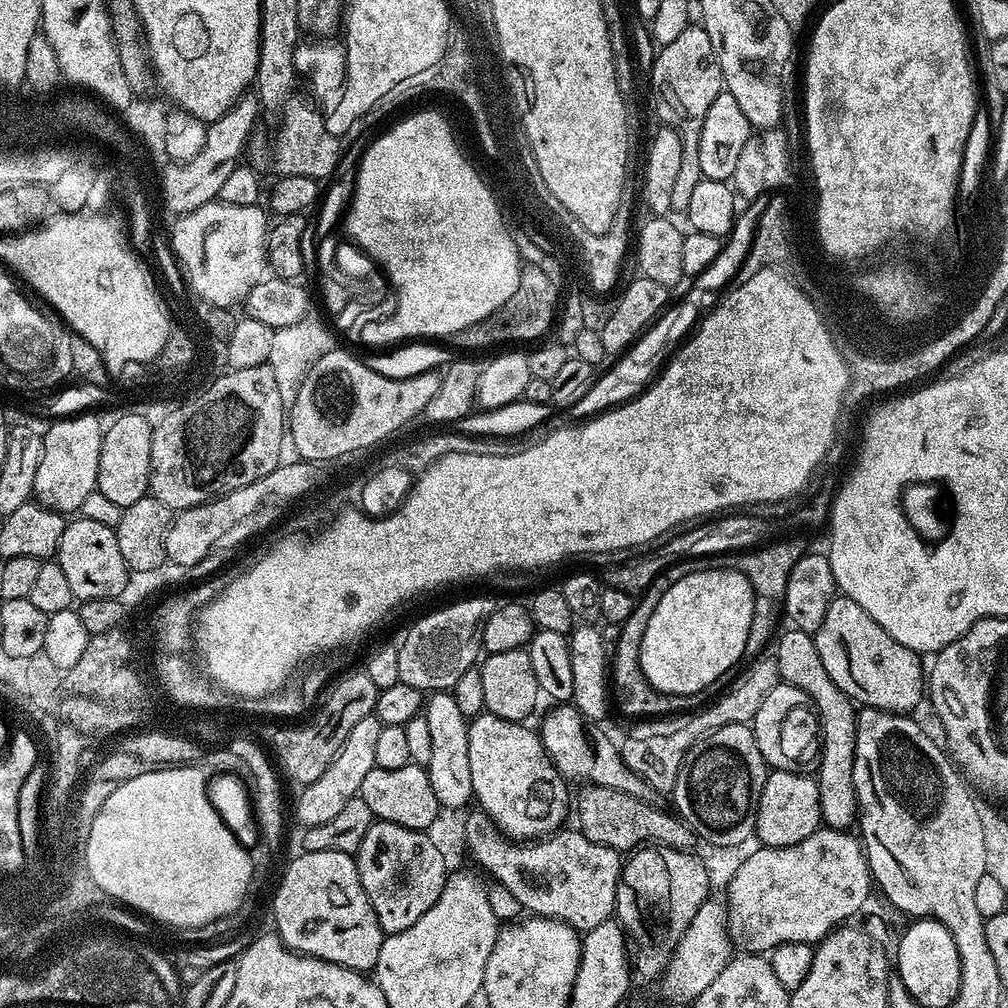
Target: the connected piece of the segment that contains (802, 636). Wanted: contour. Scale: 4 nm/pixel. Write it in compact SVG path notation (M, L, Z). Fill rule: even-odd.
M789 627L787 631L781 631L780 641L779 636L775 641L777 644L774 655L778 662L778 674L783 683L798 686L798 690L806 690L806 694L810 694L814 702L817 714L820 715L820 776L815 777L820 799L820 819L829 828L848 830L853 827L858 816L856 791L852 785L857 709L848 695L838 690L838 686L834 686L830 674L826 674L826 666L822 666L822 658L818 658L818 646L813 633L794 627Z

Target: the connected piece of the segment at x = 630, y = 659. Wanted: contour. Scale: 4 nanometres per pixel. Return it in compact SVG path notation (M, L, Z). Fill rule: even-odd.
M665 572L664 575L654 578L654 582L644 591L644 595L637 599L634 610L626 622L619 625L618 632L620 637L616 640L616 648L610 652L610 696L620 707L620 712L628 718L659 718L669 714L680 714L685 710L692 710L697 707L696 696L665 696L662 692L657 692L655 688L648 685L648 680L642 674L640 669L640 651L642 650L642 634L650 614L654 614L654 606L662 602L662 594L670 590L670 581L674 574Z

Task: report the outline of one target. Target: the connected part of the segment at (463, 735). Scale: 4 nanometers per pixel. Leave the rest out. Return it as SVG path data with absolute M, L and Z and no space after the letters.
M433 691L424 701L422 714L430 726L430 762L426 765L430 786L434 786L434 798L438 798L441 809L467 809L474 800L474 781L470 775L469 717L458 710L451 691Z

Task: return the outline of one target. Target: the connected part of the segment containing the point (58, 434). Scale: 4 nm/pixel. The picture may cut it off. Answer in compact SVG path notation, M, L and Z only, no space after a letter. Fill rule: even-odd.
M81 414L57 419L43 433L45 450L34 481L34 500L43 508L65 514L79 513L86 494L96 491L98 458L102 454L105 425L96 414Z

